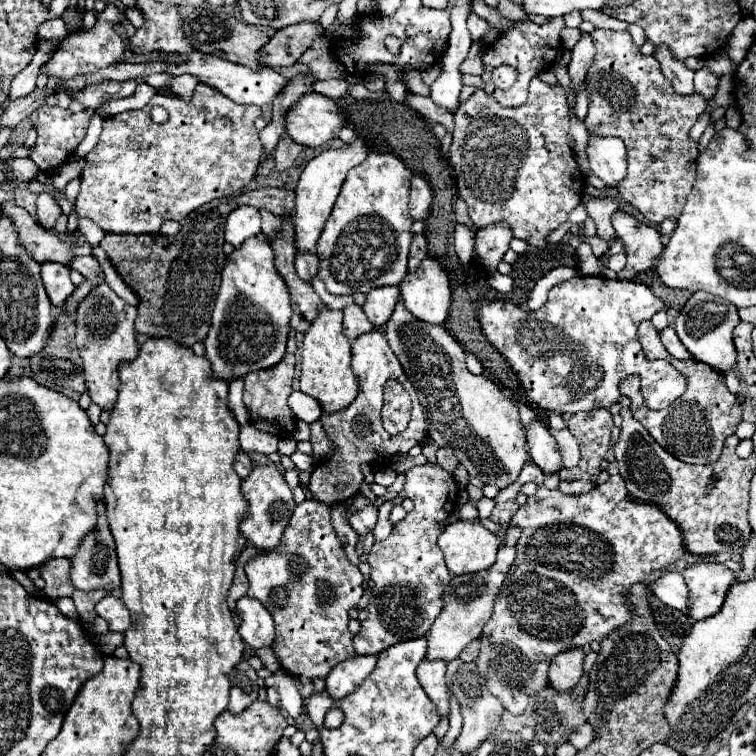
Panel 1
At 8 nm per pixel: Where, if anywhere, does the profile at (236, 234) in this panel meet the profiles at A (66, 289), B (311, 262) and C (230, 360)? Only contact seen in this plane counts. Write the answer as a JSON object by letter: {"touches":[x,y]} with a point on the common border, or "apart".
{"A":"apart","B":"apart","C":{"touches":[248,238]}}

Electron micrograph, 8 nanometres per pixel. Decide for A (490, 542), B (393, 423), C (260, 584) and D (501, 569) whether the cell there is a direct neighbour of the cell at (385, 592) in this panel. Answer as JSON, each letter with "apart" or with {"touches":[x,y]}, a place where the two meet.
{"A":{"touches":[443,552]},"B":"apart","C":{"touches":[353,646]},"D":{"touches":[443,606]}}

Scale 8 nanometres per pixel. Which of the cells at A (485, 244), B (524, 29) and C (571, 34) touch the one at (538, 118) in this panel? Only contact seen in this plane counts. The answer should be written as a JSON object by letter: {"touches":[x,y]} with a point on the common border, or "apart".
{"A":{"touches":[498,221]},"B":{"touches":[512,105]},"C":"apart"}

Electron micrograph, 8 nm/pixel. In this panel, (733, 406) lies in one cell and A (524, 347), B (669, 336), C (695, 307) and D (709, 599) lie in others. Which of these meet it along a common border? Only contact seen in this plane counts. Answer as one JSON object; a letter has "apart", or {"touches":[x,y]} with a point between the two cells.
{"A":{"touches":[639,374]},"B":{"touches":[669,352]},"C":{"touches":[707,364]},"D":"apart"}

